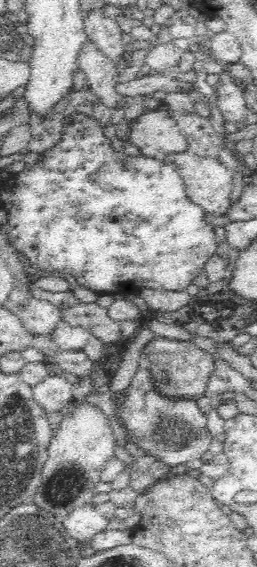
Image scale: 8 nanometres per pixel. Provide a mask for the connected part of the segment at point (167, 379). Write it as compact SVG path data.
M155 337L143 348L146 355L143 364L152 372L157 384L157 393L167 397L200 398L206 395L209 377L216 371L216 356L200 349L194 343Z

